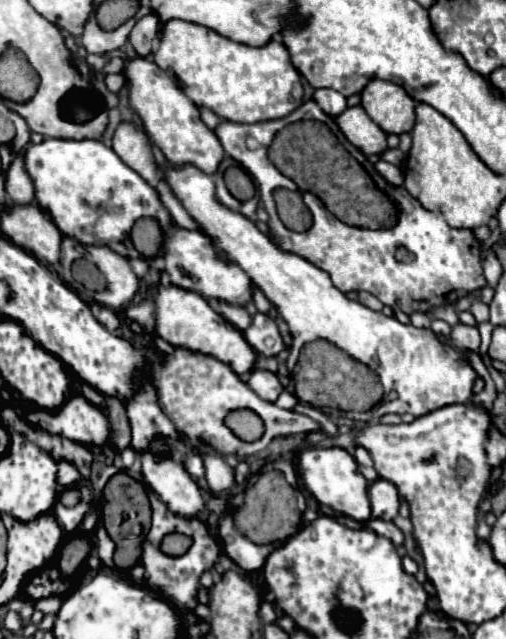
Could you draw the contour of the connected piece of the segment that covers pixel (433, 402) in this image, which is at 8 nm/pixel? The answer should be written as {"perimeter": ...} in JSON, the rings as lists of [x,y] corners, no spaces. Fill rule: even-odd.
{"perimeter":[[[186,164],[182,168],[168,170],[164,174],[164,180],[170,184],[172,192],[184,204],[184,208],[200,224],[202,232],[212,238],[214,246],[228,260],[236,262],[278,308],[280,316],[284,316],[292,334],[286,363],[290,372],[298,362],[304,344],[324,340],[346,352],[350,358],[366,364],[380,376],[380,382],[384,386],[384,400],[378,404],[376,416],[388,412],[410,412],[418,418],[442,406],[468,402],[472,398],[472,382],[478,374],[448,340],[444,342],[430,328],[402,324],[392,316],[384,316],[382,312],[374,312],[364,304],[346,298],[346,294],[332,284],[330,276],[324,270],[316,268],[302,256],[278,250],[272,240],[256,228],[252,220],[238,216],[238,212],[222,208],[222,204],[214,200],[212,178],[202,170]],[[392,392],[396,392],[396,400],[390,400]]]}

